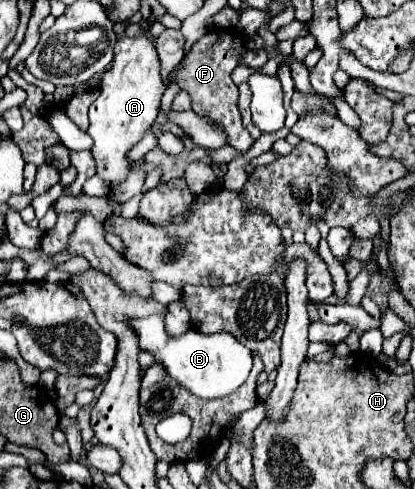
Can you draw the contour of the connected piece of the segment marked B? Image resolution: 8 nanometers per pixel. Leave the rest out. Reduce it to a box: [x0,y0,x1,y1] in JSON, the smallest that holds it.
[129,315,253,399]

